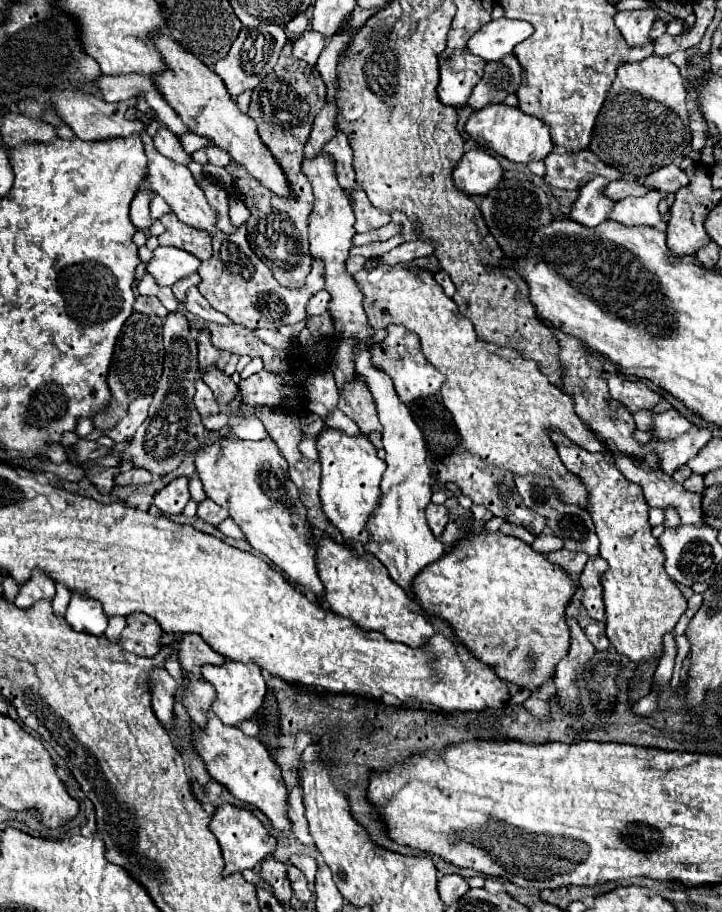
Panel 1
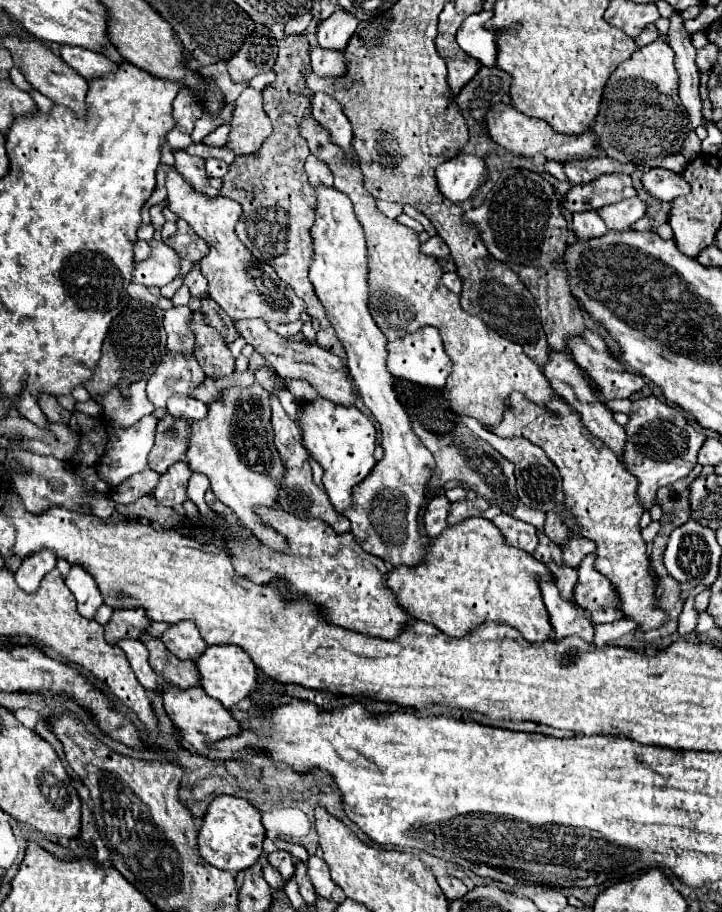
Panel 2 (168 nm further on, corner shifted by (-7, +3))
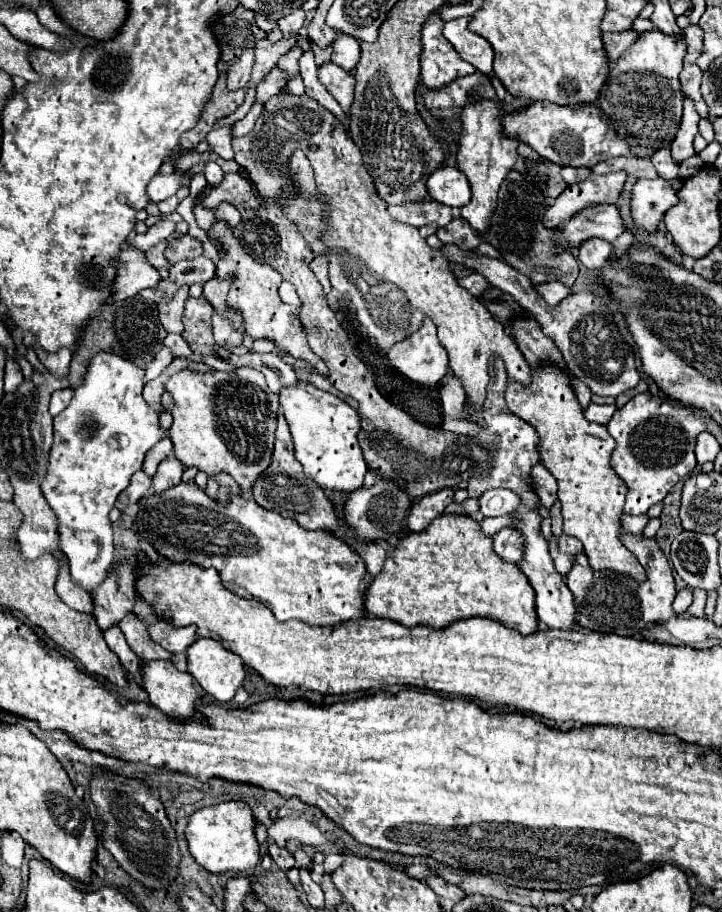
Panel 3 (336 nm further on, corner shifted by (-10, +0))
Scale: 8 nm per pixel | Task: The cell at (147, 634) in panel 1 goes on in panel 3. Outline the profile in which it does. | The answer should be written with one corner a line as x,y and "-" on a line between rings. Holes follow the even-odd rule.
121,560
119,564
113,564
107,582
99,586
99,594
93,598
95,602
95,620
101,630
107,630
115,624
119,624
125,616
133,614
133,608
137,604
137,592
135,592
135,576
127,560

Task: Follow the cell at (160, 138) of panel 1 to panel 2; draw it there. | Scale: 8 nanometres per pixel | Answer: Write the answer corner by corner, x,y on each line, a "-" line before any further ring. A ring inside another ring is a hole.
182,149
176,151
174,157
176,157
176,169
180,171
180,175
184,175
184,179
188,179
190,187
196,187
196,191
200,191
202,195
208,195
210,199
216,199
216,195
220,195
220,191
210,187
210,183
208,183
204,159
192,157

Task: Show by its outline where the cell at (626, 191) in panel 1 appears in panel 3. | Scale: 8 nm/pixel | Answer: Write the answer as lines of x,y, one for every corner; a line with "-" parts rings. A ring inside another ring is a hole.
615,172
607,176
589,176
581,184
571,184
563,190
563,194
555,200
553,206
547,208
543,222
555,228
563,220
571,220
575,214
585,210
587,206
601,206
601,204
617,204
623,192
627,174

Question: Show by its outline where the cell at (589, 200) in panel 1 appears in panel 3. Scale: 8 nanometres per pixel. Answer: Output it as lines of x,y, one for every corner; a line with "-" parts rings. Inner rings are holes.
589,238
579,246
579,262
583,262
589,270
599,272
605,266
605,260
611,254
611,244
603,238

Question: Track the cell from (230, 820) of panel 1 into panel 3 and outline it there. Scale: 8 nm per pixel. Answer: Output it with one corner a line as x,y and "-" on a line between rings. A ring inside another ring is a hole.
223,802
215,806
205,806
191,814
185,836
191,856
205,870
219,872
243,872
249,874
259,864
259,842
255,838
257,820
247,802

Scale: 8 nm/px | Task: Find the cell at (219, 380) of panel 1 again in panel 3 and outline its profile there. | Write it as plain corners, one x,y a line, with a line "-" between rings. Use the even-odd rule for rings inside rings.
203,296
187,298
185,314
183,314
183,324
185,324
183,338
187,340
187,344
197,356
217,356
211,314
213,314
213,306

